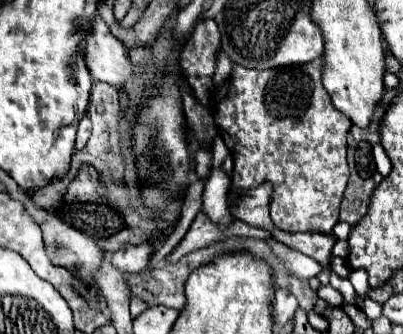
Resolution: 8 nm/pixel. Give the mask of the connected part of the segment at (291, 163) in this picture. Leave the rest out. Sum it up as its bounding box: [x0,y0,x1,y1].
[214,59,352,233]

